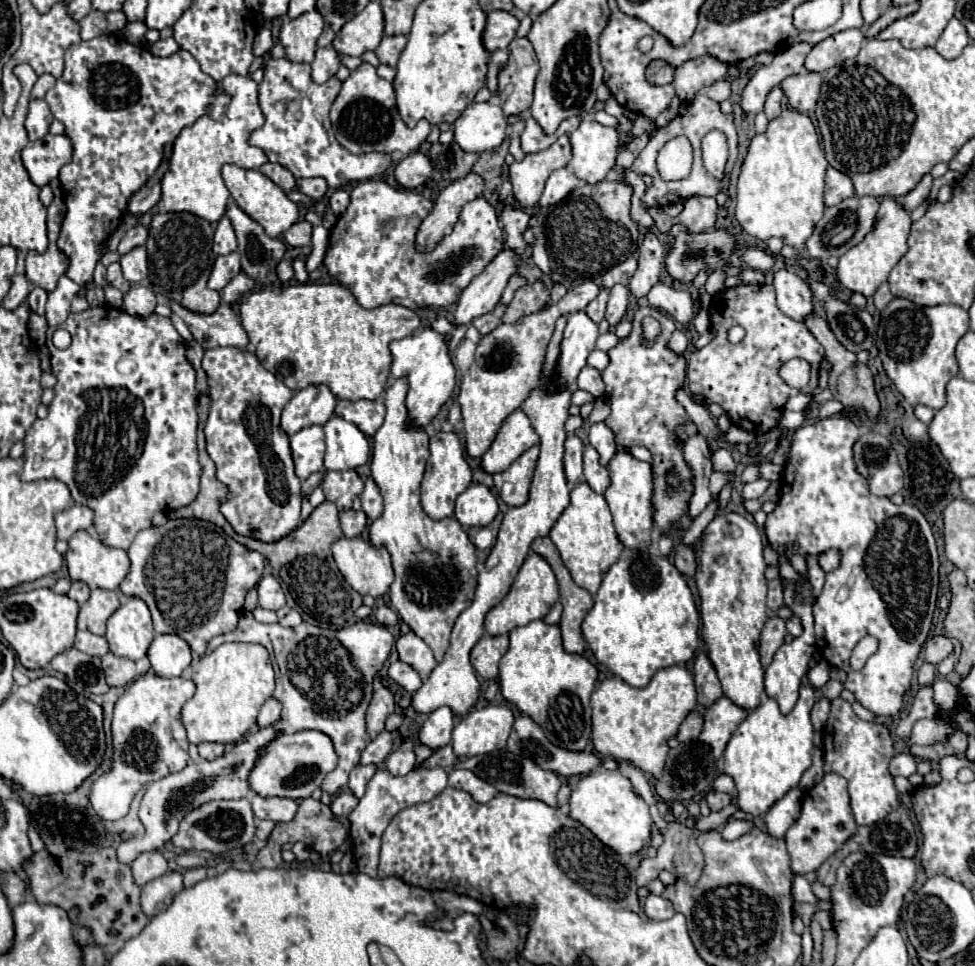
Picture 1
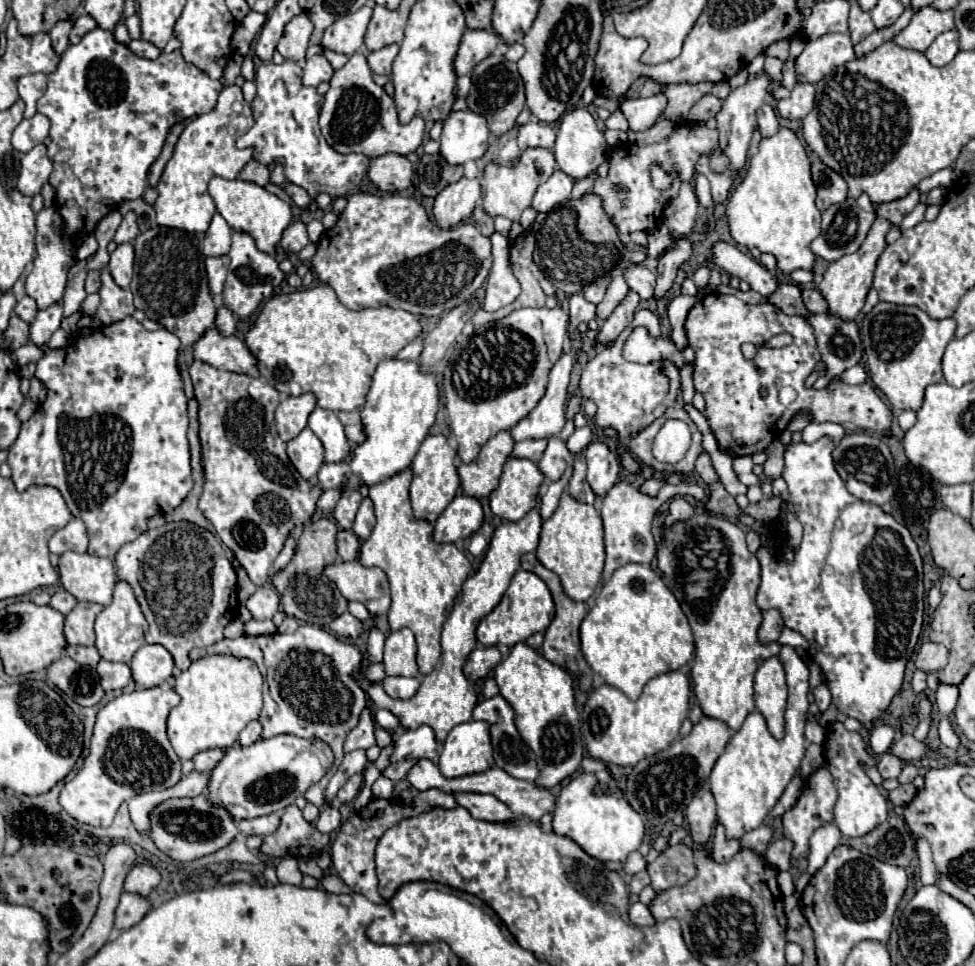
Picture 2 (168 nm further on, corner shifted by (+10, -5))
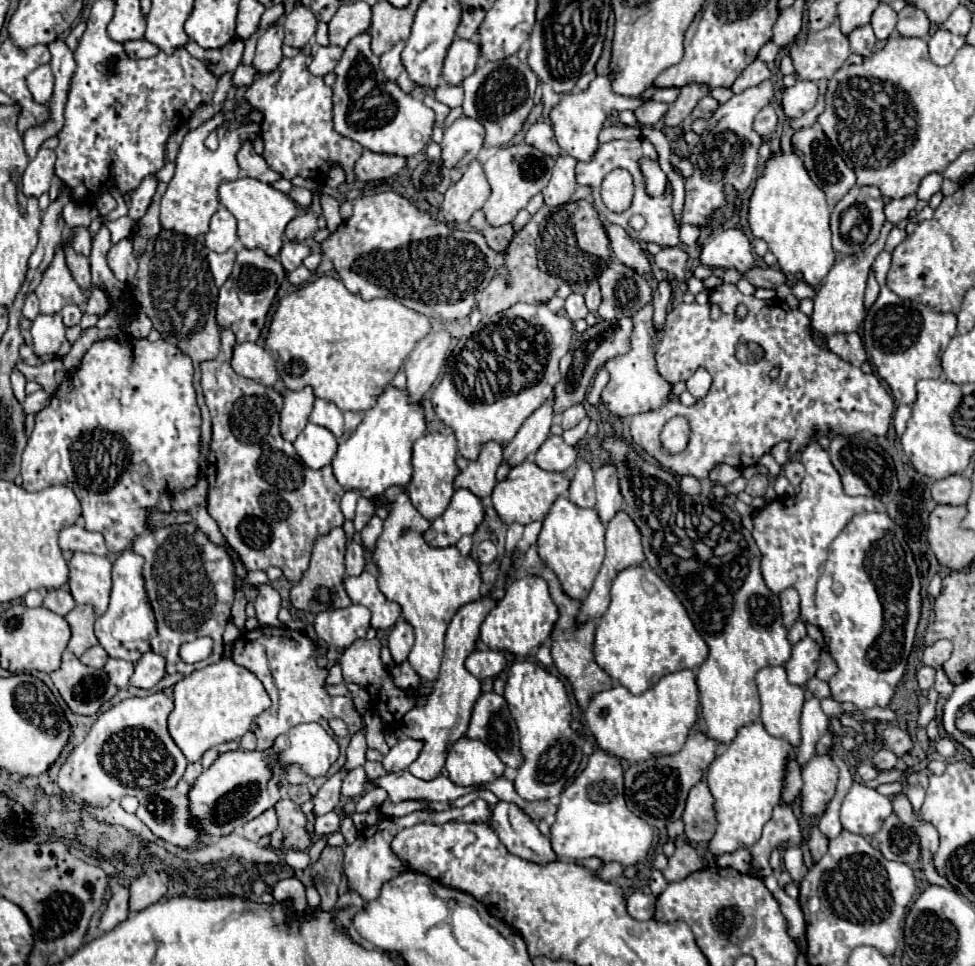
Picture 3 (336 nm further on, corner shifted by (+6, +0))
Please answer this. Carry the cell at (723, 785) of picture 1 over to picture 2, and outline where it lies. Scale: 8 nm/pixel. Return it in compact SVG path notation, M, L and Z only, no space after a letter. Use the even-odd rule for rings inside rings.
M716 824L714 838L712 838L712 856L714 856L714 860L720 860L720 862L730 860L738 850L740 850L738 840L728 840L726 834L724 834L724 826Z

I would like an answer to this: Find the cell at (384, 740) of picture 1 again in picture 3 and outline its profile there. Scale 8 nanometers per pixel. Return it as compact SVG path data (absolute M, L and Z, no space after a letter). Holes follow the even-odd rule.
M338 771L336 775L332 775L322 787L320 791L312 797L314 803L314 815L324 815L328 811L334 811L340 805L340 785L344 779L346 771Z

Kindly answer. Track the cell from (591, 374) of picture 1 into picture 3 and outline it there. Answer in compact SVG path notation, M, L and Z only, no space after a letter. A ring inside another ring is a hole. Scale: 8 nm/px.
M582 405L570 407L570 409L568 409L568 411L564 411L564 415L562 415L562 429L566 431L566 429L576 427L584 417L586 417L586 411L584 411L584 407L582 407Z

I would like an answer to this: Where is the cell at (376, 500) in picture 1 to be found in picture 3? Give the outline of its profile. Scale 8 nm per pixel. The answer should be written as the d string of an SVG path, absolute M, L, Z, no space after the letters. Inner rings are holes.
M374 515L374 517L368 521L368 525L362 529L362 545L372 551L372 549L376 547L378 537L382 535L382 529L384 529L382 519L380 519L378 515Z

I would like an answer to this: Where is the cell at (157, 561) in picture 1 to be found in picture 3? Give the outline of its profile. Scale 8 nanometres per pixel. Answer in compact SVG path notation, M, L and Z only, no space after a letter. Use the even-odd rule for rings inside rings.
M196 523L176 527L160 527L160 531L146 531L132 543L132 551L144 557L146 593L158 623L158 635L152 639L152 651L166 659L166 673L192 673L222 659L222 633L230 621L230 607L234 601L234 567L230 555L214 545ZM198 637L214 639L214 655L202 663L188 665L180 659L178 649L186 641Z

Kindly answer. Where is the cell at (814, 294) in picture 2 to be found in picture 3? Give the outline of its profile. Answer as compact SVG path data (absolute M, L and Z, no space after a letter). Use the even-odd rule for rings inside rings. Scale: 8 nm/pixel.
M798 281L798 283L794 283L794 287L792 287L792 293L794 293L794 297L796 299L806 299L806 297L814 297L816 295L816 291L812 289L812 287L808 287L804 281Z

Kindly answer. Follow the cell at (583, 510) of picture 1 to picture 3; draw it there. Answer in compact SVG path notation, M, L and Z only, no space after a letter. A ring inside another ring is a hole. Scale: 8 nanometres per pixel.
M560 497L550 507L542 521L542 531L538 535L538 555L556 573L562 591L570 599L584 601L592 589L598 569L604 561L604 533L606 525L600 523L596 509L576 507L570 499Z

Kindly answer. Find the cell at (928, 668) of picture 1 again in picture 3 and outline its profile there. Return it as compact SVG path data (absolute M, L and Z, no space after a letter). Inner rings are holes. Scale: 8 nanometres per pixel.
M922 667L918 671L918 685L920 685L920 689L930 689L934 685L934 677L936 677L936 671L932 667Z

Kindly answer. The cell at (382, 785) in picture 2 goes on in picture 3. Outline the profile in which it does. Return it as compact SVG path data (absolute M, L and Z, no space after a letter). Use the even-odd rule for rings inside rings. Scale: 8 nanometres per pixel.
M372 787L368 789L356 803L356 811L358 813L368 813L372 811L374 807L380 807L384 801L386 801L388 795L384 795L384 791L380 791L380 787Z

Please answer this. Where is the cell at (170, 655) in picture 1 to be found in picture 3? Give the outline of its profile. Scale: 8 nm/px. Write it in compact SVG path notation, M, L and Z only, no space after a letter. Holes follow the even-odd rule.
M148 651L136 663L134 673L130 677L130 685L138 687L138 689L152 689L164 675L166 675L164 659L160 659L160 655L156 655L156 653Z

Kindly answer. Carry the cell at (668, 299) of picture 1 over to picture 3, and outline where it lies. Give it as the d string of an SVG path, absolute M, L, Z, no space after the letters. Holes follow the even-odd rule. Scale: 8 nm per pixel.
M610 223L604 225L604 229L610 241L610 249L618 261L622 261L628 267L636 267L636 271L640 271L642 275L650 273L650 261L646 259L646 253L642 251L640 243L624 231L624 227Z

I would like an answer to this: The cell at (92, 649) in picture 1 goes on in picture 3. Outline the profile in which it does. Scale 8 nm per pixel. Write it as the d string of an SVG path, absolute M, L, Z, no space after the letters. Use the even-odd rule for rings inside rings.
M96 645L96 647L92 647L92 649L88 649L82 657L80 657L80 661L84 663L84 665L88 665L88 667L96 667L96 669L102 669L104 667L104 663L108 661L108 653L100 647L100 645Z

